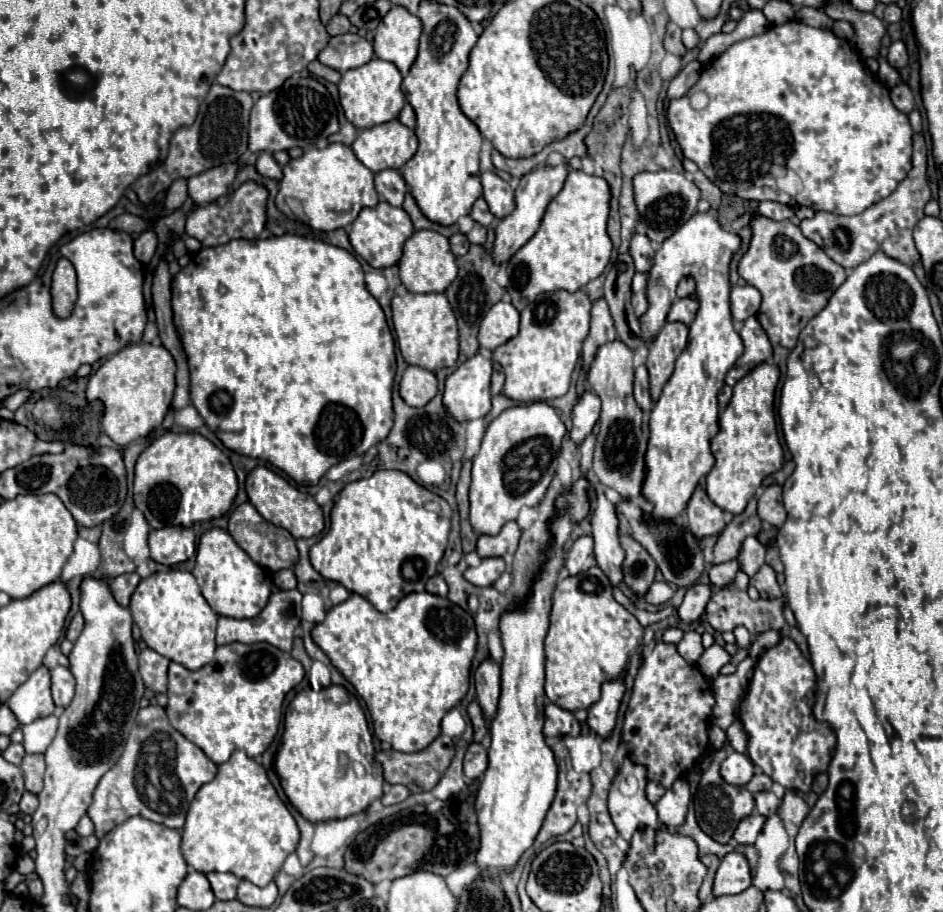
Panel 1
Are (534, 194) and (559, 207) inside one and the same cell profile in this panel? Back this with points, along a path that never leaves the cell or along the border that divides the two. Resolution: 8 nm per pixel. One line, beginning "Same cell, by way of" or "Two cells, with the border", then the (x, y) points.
Two cells, with the border (503, 266), (538, 231), (548, 204), (564, 187), (564, 182), (568, 177), (570, 168)

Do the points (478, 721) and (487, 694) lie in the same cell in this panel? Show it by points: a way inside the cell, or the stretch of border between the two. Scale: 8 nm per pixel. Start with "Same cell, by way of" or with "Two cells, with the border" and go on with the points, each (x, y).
Two cells, with the border (477, 699), (478, 704), (483, 708), (484, 716), (487, 718), (487, 721), (490, 722)

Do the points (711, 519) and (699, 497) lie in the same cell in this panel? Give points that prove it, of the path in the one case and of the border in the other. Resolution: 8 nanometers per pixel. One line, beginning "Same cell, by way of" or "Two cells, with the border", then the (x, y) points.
Same cell, by way of (704, 508)

